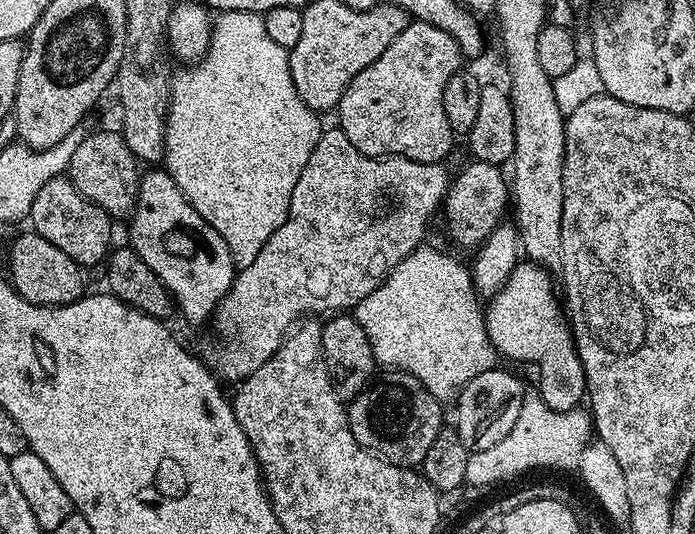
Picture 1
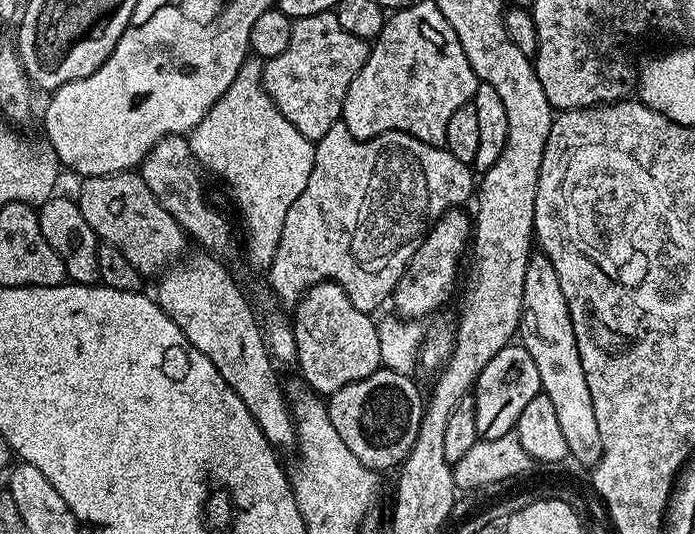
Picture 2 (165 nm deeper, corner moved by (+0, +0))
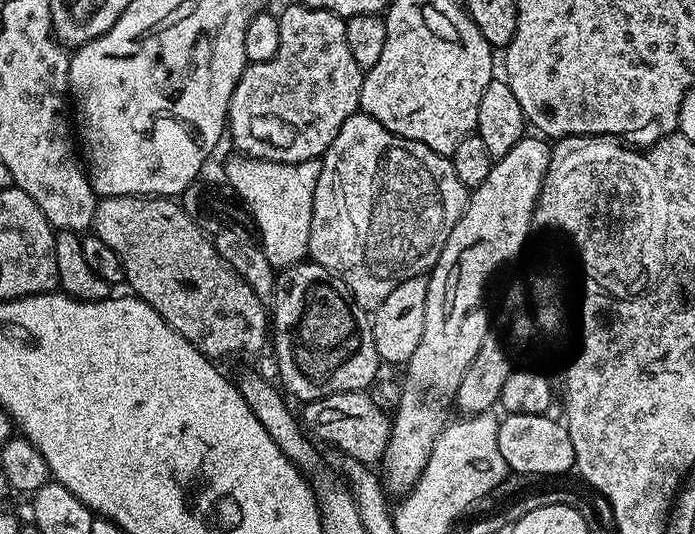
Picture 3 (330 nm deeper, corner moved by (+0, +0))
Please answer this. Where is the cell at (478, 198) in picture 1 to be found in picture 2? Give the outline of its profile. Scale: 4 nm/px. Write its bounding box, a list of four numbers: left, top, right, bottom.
[390,208,474,321]

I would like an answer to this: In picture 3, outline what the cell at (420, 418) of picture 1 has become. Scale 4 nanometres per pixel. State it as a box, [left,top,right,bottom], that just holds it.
[302,391,392,466]

